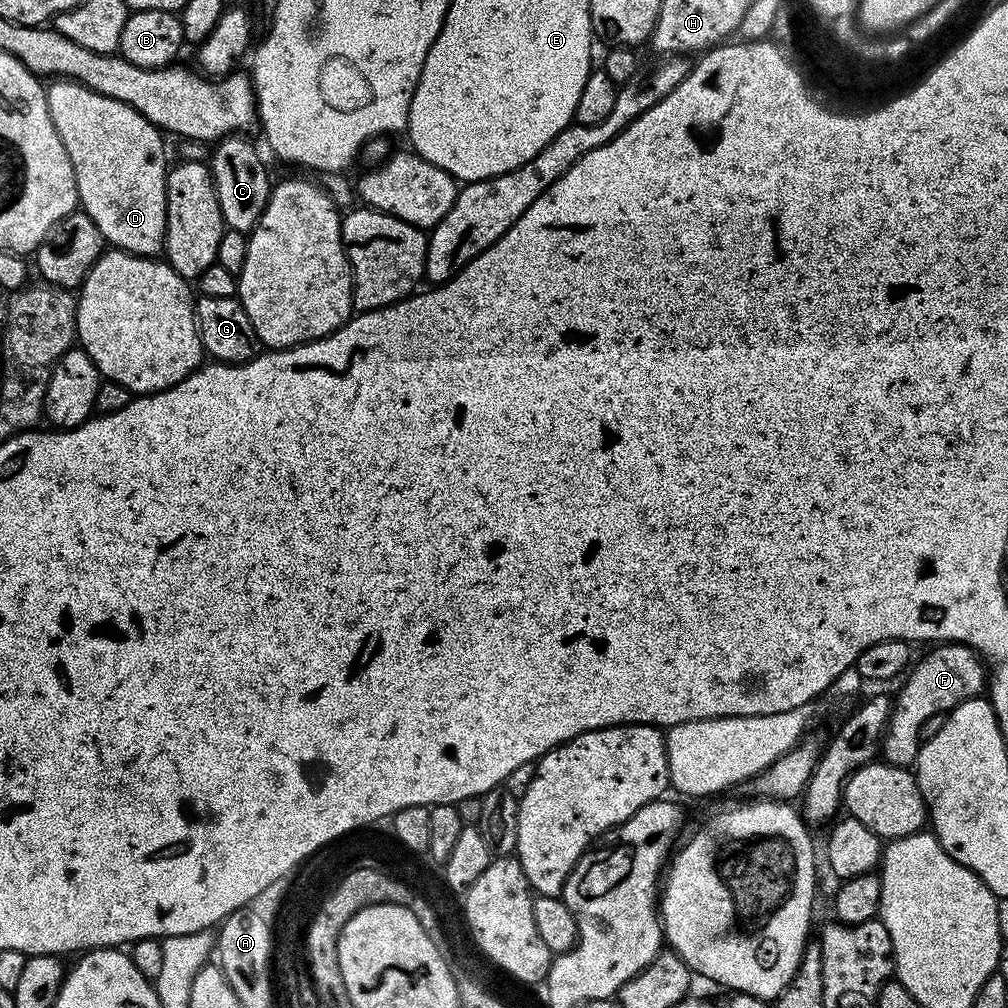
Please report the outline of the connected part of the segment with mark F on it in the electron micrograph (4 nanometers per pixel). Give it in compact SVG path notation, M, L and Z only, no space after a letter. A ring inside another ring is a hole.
M940 642L929 648L932 649L928 654L921 660L919 657L903 677L904 685L900 693L894 696L892 716L888 719L888 729L884 731L883 759L900 768L915 765L922 745L922 722L926 722L926 718L939 716L945 710L956 708L964 700L979 697L986 688L986 665L973 648L951 642Z

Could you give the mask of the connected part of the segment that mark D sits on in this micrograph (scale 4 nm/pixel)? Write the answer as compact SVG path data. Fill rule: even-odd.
M58 78L51 81L47 85L46 94L51 120L74 167L76 193L81 209L98 226L99 232L111 247L136 256L154 258L161 255L166 230L165 178L168 169L165 137L161 129L125 103L90 91L73 80Z

